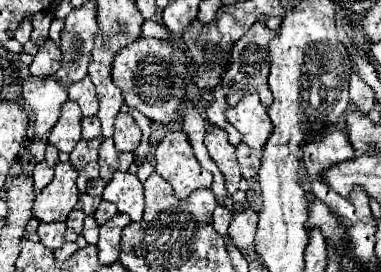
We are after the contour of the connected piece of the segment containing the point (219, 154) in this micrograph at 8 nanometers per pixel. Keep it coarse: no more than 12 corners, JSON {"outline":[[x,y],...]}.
{"outline":[[219,127],[205,137],[209,157],[221,169],[229,195],[239,189],[235,147]]}

